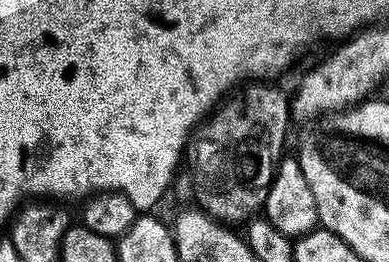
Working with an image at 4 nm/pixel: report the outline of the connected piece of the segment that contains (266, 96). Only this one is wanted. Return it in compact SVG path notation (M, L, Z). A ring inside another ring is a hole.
M254 80L231 93L226 100L230 102L223 101L195 129L184 151L185 161L190 161L188 177L194 183L193 201L197 209L217 222L245 224L265 207L270 185L274 182L276 163L283 157L282 145L286 142L286 133L290 130L290 122L292 123L291 99L280 87L274 85L278 84Z

